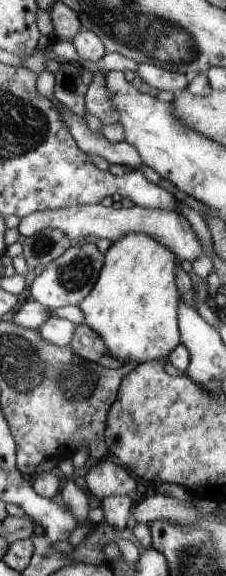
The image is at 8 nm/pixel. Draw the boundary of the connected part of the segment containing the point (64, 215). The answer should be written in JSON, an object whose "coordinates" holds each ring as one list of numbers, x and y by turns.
{"coordinates":[[101,204,71,205,65,209,35,211,21,219,17,227,19,233,25,237,35,235,47,228,63,231,71,242,81,242,87,237,97,237,98,240,109,239,111,243,115,243,129,233,145,233,145,235,151,235,155,241,167,245,180,262,193,263,204,255,201,241,189,221,183,215,175,211,167,211,167,209,151,209,141,206,123,208,119,205,104,207]]}

